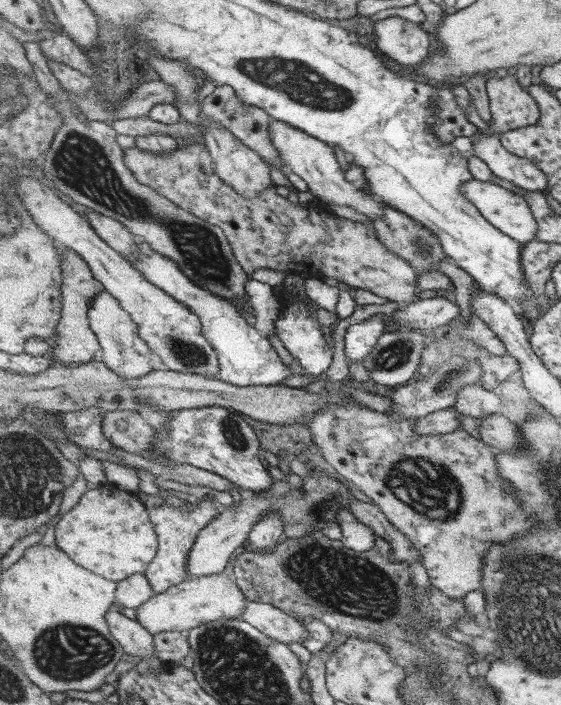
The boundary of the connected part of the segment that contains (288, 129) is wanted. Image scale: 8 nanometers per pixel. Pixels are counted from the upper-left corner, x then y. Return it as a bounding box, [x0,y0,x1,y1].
[270,120,384,222]

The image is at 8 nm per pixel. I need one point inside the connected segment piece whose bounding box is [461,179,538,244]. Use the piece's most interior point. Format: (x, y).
(510, 212)

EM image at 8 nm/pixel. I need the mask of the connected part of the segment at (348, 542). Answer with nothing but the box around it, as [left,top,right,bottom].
[337,509,376,552]

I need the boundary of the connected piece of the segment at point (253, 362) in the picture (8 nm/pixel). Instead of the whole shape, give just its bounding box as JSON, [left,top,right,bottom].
[132,240,293,387]

